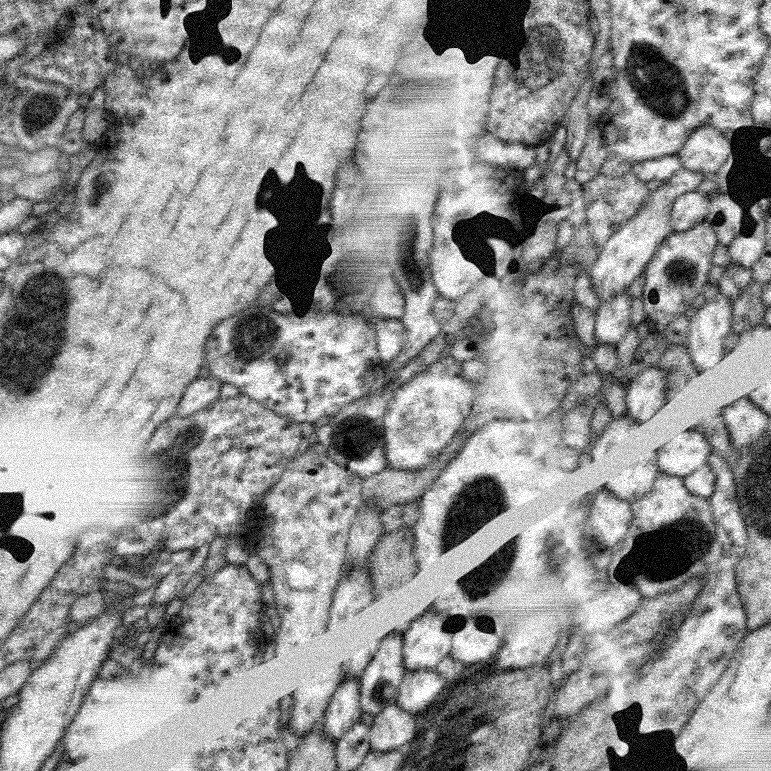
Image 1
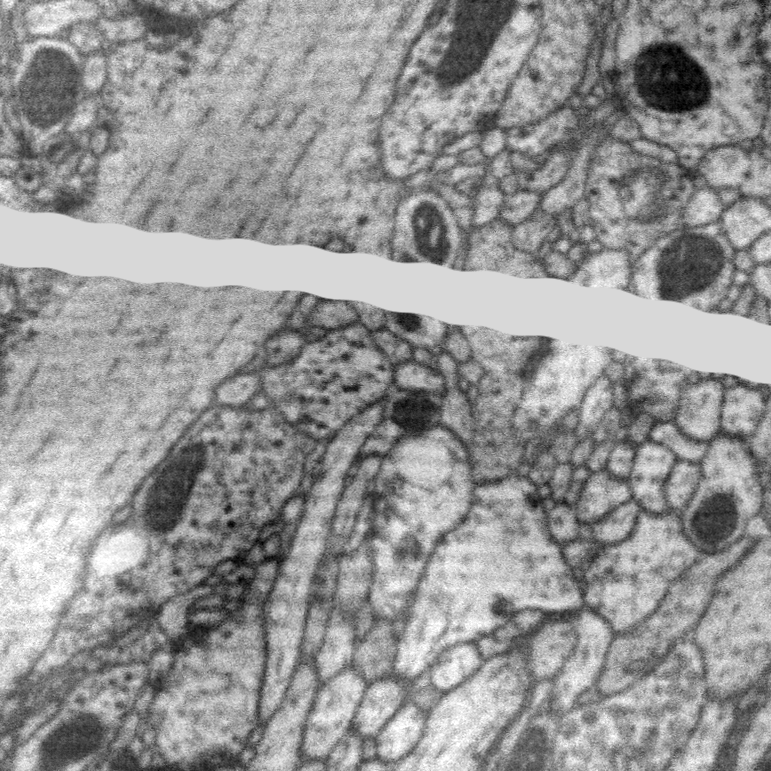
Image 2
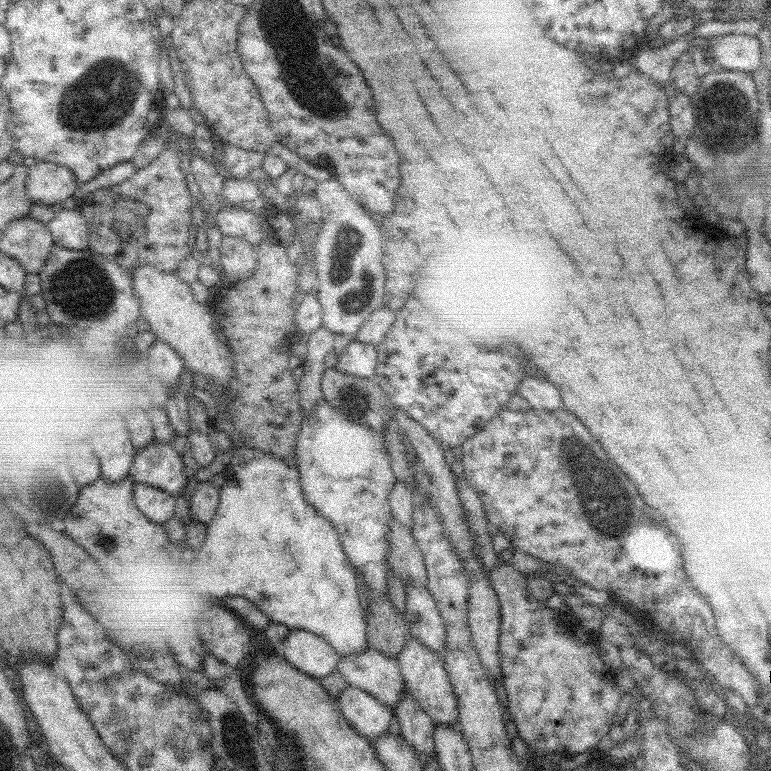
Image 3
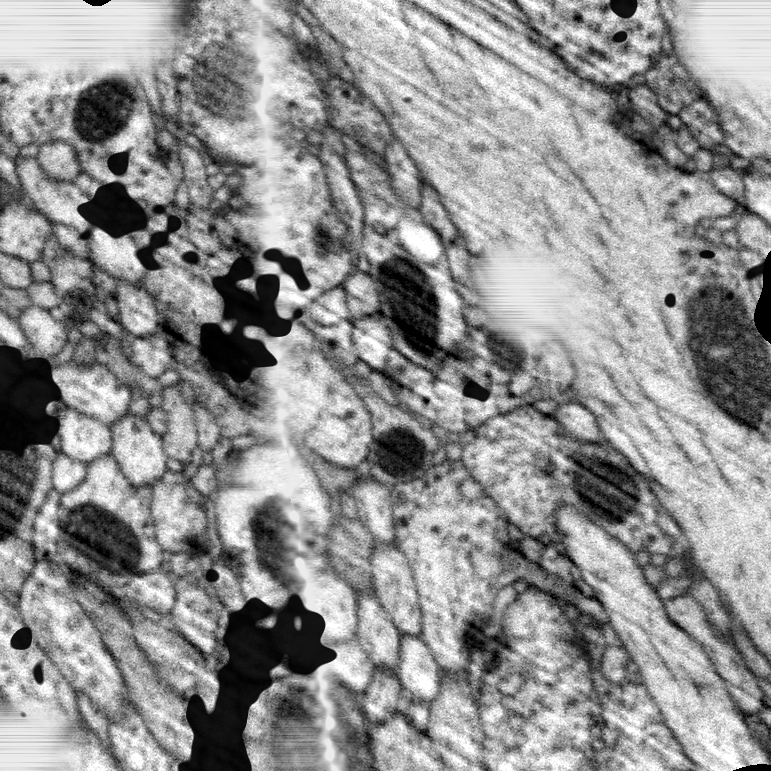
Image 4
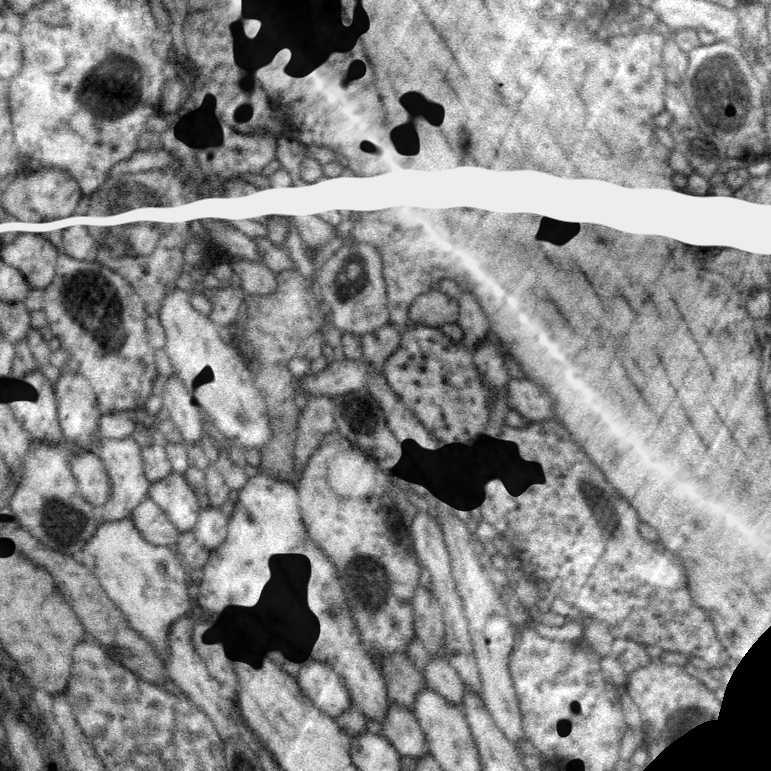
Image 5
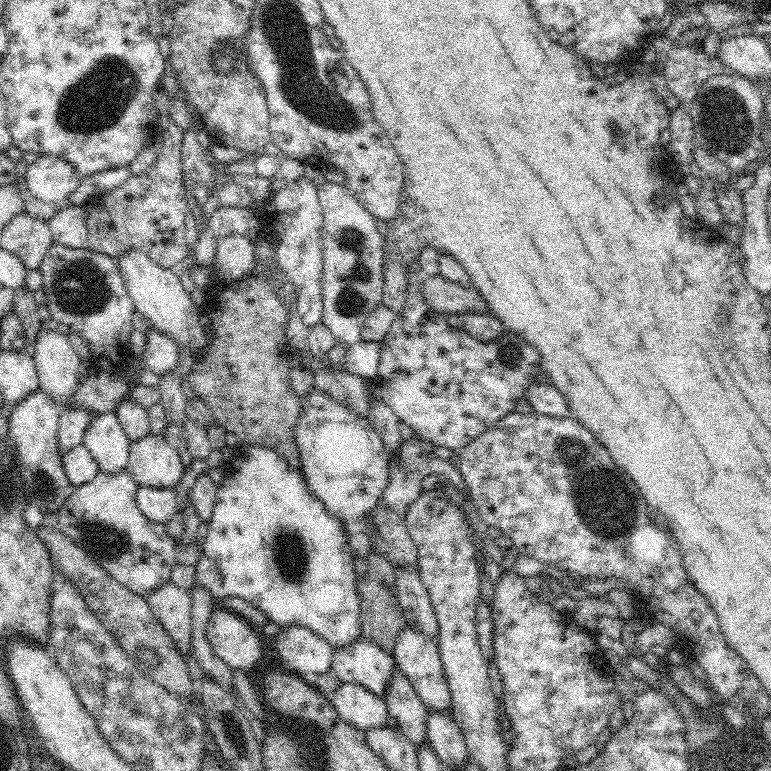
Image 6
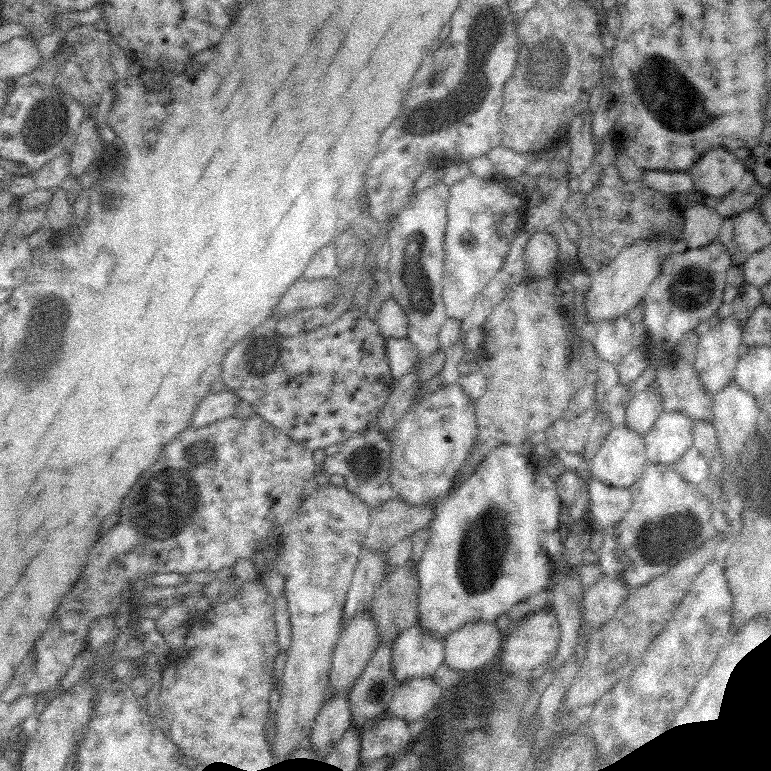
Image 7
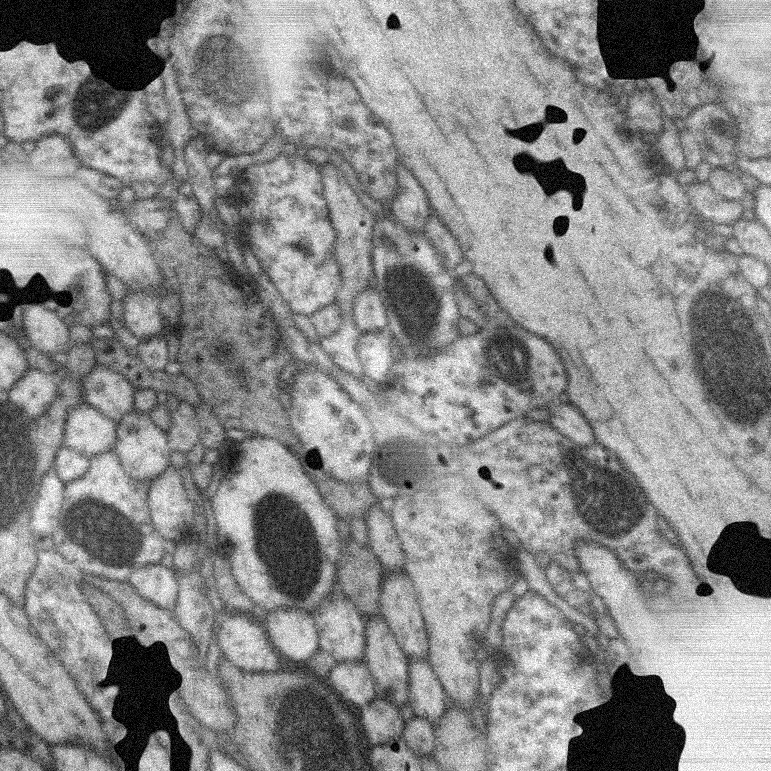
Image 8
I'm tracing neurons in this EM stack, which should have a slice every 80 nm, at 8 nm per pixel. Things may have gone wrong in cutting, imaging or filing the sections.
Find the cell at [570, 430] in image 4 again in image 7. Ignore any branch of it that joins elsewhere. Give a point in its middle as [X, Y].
[215, 406]

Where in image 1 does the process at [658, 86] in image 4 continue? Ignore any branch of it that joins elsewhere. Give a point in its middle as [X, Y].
[77, 54]

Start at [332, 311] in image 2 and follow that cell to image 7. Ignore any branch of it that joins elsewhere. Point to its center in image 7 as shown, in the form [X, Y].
[301, 294]

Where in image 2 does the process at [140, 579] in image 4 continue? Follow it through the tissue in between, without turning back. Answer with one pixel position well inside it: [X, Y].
[581, 669]

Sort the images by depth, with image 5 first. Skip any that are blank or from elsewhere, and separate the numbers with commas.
5, 2, 3, 6, 7, 1, 8, 4

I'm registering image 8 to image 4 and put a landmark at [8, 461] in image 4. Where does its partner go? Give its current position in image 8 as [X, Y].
[7, 451]

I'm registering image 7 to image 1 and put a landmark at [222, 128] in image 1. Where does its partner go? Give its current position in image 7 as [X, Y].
[233, 152]

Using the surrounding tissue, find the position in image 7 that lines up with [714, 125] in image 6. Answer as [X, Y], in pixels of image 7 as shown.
[56, 125]

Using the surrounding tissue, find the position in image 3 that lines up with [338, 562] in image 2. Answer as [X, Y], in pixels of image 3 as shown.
[431, 558]

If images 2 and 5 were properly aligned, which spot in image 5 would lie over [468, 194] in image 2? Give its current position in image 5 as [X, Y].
[311, 237]

